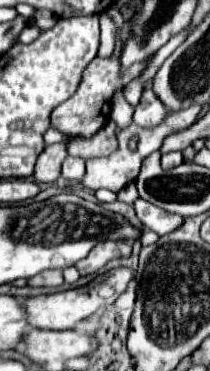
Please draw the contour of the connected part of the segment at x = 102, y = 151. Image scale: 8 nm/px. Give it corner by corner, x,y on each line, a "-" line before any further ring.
108,120
106,125
88,139
76,139
68,145
68,153
82,159
94,159
94,157
106,157
114,153
118,148
116,131
113,130
114,121

